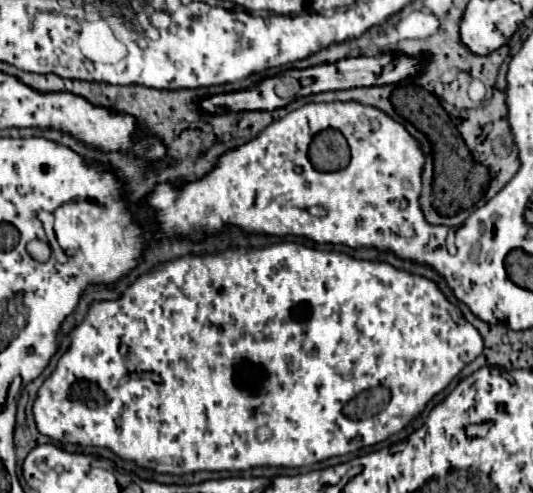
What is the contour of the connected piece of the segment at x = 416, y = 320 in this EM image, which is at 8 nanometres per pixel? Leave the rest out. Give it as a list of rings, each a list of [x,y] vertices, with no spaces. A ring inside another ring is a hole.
[[[278,243],[264,247],[260,251],[236,249],[222,255],[210,257],[182,257],[174,263],[158,267],[154,273],[144,275],[126,289],[126,293],[116,301],[92,303],[86,319],[72,331],[72,347],[66,351],[56,371],[42,383],[36,403],[32,407],[38,431],[60,443],[72,445],[96,445],[108,447],[122,459],[132,459],[142,467],[160,473],[186,473],[186,471],[244,471],[250,467],[302,467],[312,465],[336,455],[346,455],[358,451],[360,447],[376,445],[390,435],[404,429],[426,405],[440,393],[464,365],[474,361],[484,349],[480,333],[462,317],[460,309],[448,303],[440,289],[422,277],[398,271],[388,263],[358,261],[344,253],[308,249],[296,243]],[[122,345],[128,349],[126,359],[122,359]],[[386,387],[390,391],[390,401],[382,401],[374,415],[366,415],[366,405],[358,401],[362,391]],[[260,425],[272,429],[272,439],[268,443],[256,443],[254,431]]]

